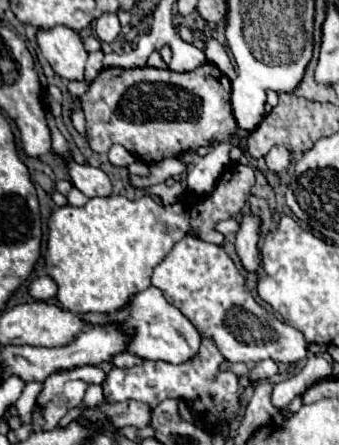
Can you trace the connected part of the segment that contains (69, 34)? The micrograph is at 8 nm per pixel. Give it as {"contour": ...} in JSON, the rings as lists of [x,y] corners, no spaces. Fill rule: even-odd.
{"contour":[[[66,26],[40,30],[36,34],[36,42],[44,58],[60,78],[70,82],[84,80],[84,66],[86,66],[88,54],[82,46],[80,36],[74,30]]]}

